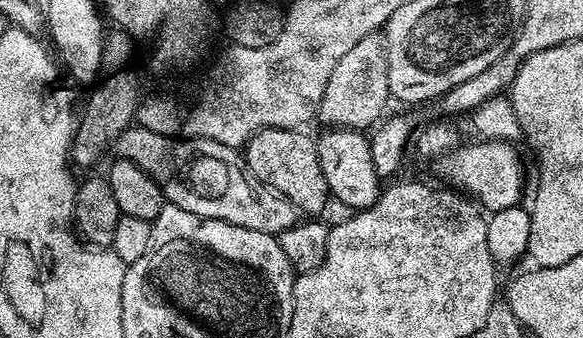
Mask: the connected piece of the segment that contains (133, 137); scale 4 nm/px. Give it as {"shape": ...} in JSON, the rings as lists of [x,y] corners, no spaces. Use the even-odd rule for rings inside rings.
{"shape":[[[131,125],[114,138],[112,151],[117,158],[132,161],[144,169],[144,173],[158,183],[163,200],[169,206],[196,213],[196,217],[228,221],[228,225],[256,229],[256,233],[275,237],[300,221],[298,207],[292,205],[284,193],[265,187],[254,178],[237,147],[207,139],[180,139],[152,133],[152,129],[141,125]]]}

